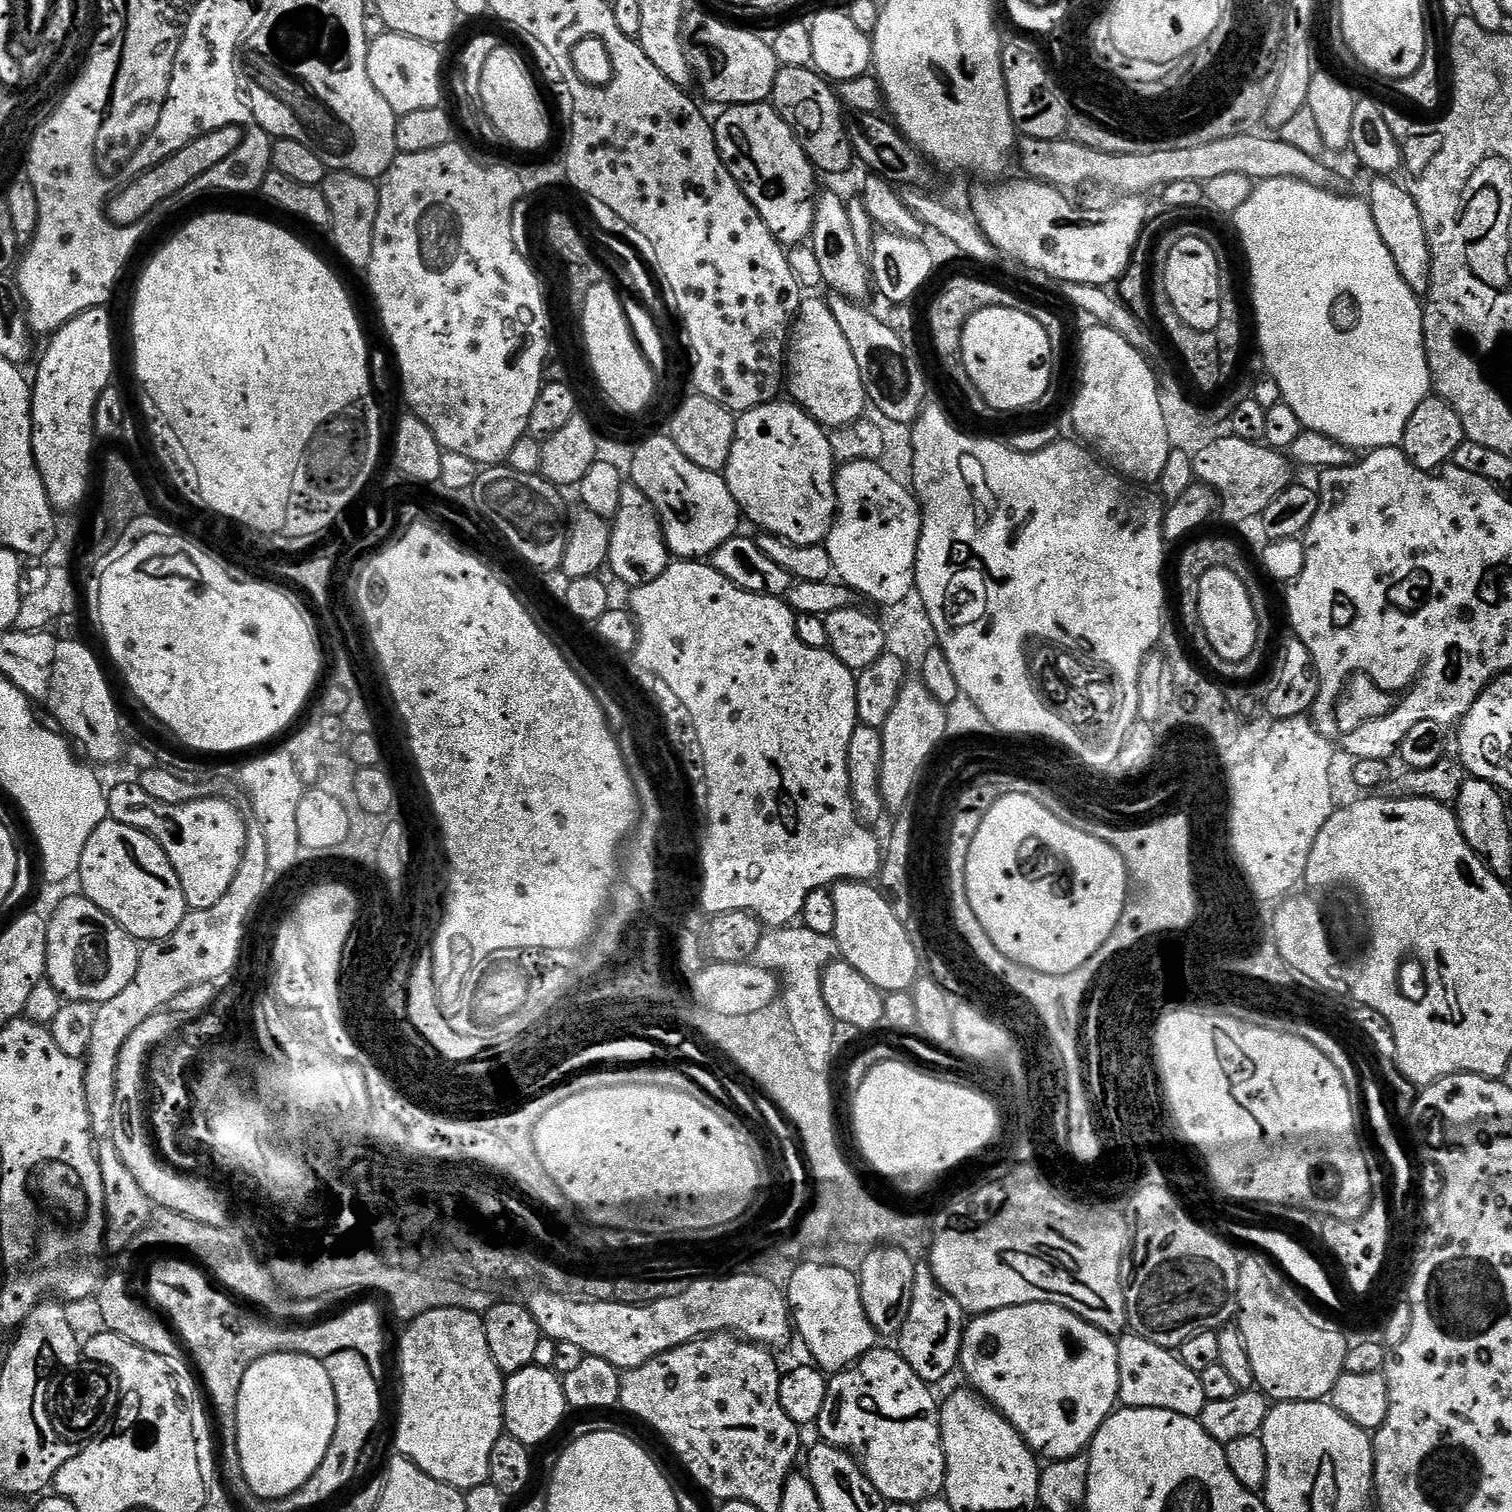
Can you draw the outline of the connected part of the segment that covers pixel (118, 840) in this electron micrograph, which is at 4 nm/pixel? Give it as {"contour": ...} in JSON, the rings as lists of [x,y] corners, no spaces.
{"contour":[[[111,818],[102,821],[94,830],[94,834],[90,834],[90,842],[86,842],[86,850],[82,850],[79,880],[79,891],[83,896],[94,902],[94,906],[110,914],[110,918],[121,924],[137,942],[170,938],[170,934],[174,934],[174,930],[182,926],[184,917],[190,911],[182,894],[182,882],[178,882],[178,874],[170,858],[166,858],[160,843],[147,832],[134,826],[122,826],[122,822]]]}

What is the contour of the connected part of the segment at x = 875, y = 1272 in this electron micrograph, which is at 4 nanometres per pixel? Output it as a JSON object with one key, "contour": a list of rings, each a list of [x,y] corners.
{"contour":[[[881,1246],[873,1249],[858,1271],[866,1318],[870,1318],[870,1322],[881,1337],[896,1338],[900,1335],[902,1326],[910,1314],[916,1266],[917,1261],[906,1250]]]}

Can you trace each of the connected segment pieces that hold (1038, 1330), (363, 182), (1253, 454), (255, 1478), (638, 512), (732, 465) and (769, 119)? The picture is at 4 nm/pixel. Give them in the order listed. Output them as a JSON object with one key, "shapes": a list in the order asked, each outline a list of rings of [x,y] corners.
{"shapes":[[[[1023,1304],[969,1319],[960,1347],[959,1367],[968,1375],[967,1383],[1020,1431],[1033,1452],[1043,1459],[1045,1456],[1048,1462],[1081,1455],[1120,1398],[1116,1340],[1081,1316],[1053,1304]]],[[[329,171],[324,177],[322,191],[330,206],[330,233],[336,252],[352,268],[367,269],[370,254],[374,254],[374,222],[378,222],[377,181],[367,180],[358,174]]],[[[1231,434],[1217,435],[1206,446],[1195,449],[1192,465],[1197,481],[1216,492],[1218,505],[1232,524],[1263,517],[1266,506],[1294,480],[1294,465],[1283,451],[1269,448],[1265,443],[1246,442]]],[[[293,1350],[263,1355],[253,1362],[242,1378],[236,1407],[238,1454],[242,1462],[242,1474],[253,1494],[265,1502],[293,1496],[322,1466],[322,1458],[326,1458],[326,1450],[330,1450],[337,1426],[338,1406],[334,1398],[334,1386],[330,1386],[330,1374],[326,1374],[323,1360],[303,1356]]],[[[625,482],[622,486],[622,498],[618,502],[618,514],[611,521],[612,537],[610,538],[610,554],[607,567],[629,589],[640,584],[654,582],[667,570],[670,563],[668,544],[664,541],[664,528],[660,524],[660,516],[654,510],[650,498],[638,490],[638,486]]],[[[773,402],[763,404],[757,408],[751,408],[748,412],[739,413],[736,422],[736,433],[734,434],[734,442],[730,446],[730,458],[728,464],[723,470],[723,477],[730,486],[730,494],[734,494],[734,498],[738,502],[741,513],[745,517],[748,516],[761,529],[761,533],[778,536],[781,540],[787,540],[790,544],[798,546],[810,546],[811,544],[824,544],[827,541],[832,523],[836,521],[836,469],[838,464],[832,457],[830,442],[828,441],[829,433],[816,421],[813,416],[808,415],[799,404],[795,402],[787,402],[788,404],[780,404],[781,402]]],[[[771,103],[762,104],[734,104],[723,109],[720,117],[715,117],[714,131],[716,133],[716,145],[720,151],[720,157],[724,161],[726,170],[738,182],[742,194],[750,198],[750,202],[758,210],[762,222],[774,234],[779,244],[791,246],[800,244],[809,239],[812,227],[816,221],[816,179],[818,173],[813,168],[808,156],[804,153],[804,147],[798,142],[798,138],[792,133],[792,128],[783,120]]]]}

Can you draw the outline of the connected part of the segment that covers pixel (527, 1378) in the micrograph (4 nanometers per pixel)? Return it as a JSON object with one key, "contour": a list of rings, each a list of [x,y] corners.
{"contour":[[[523,1368],[511,1373],[504,1382],[504,1426],[507,1435],[529,1446],[544,1444],[560,1428],[570,1409],[564,1393],[564,1381],[553,1369]]]}

